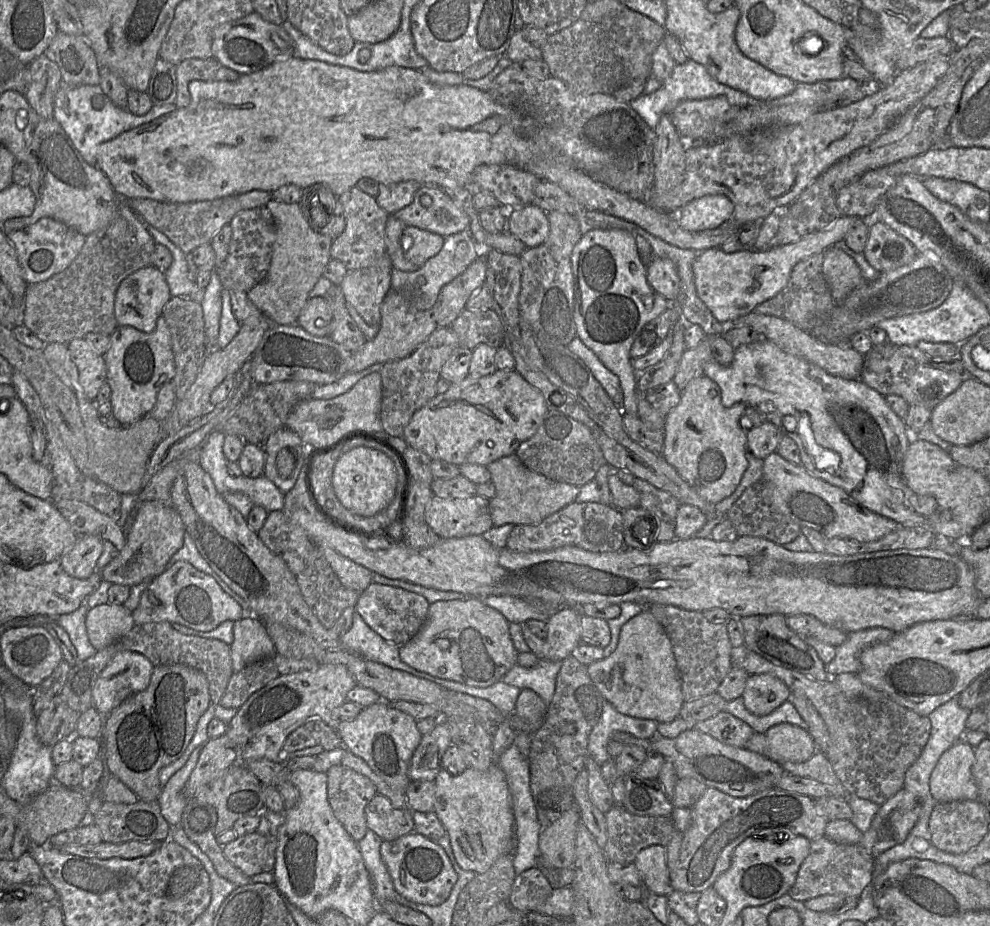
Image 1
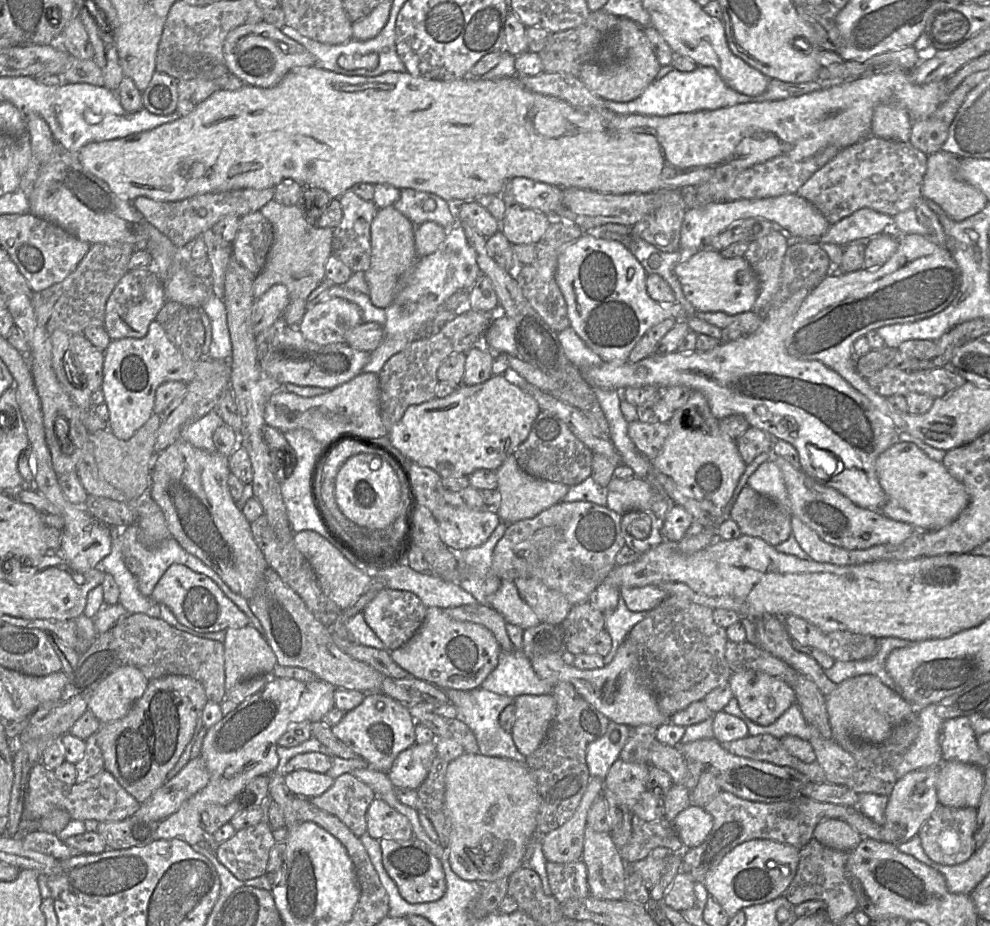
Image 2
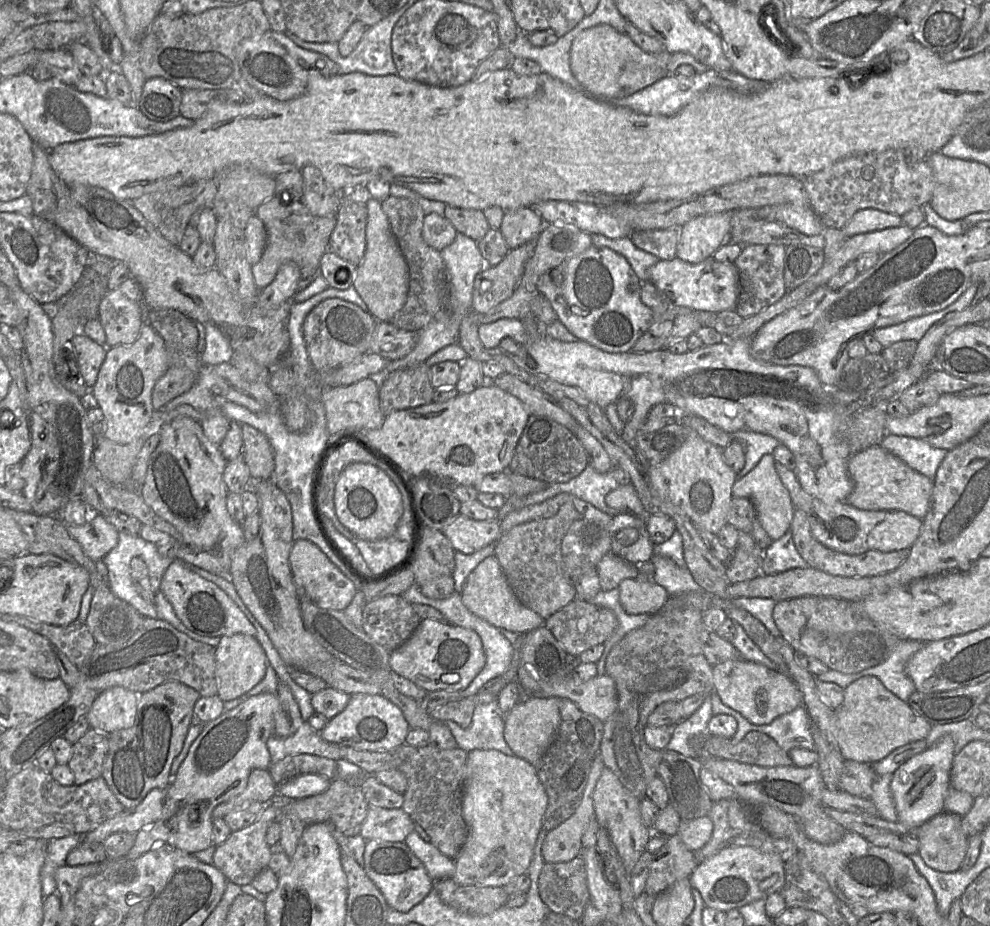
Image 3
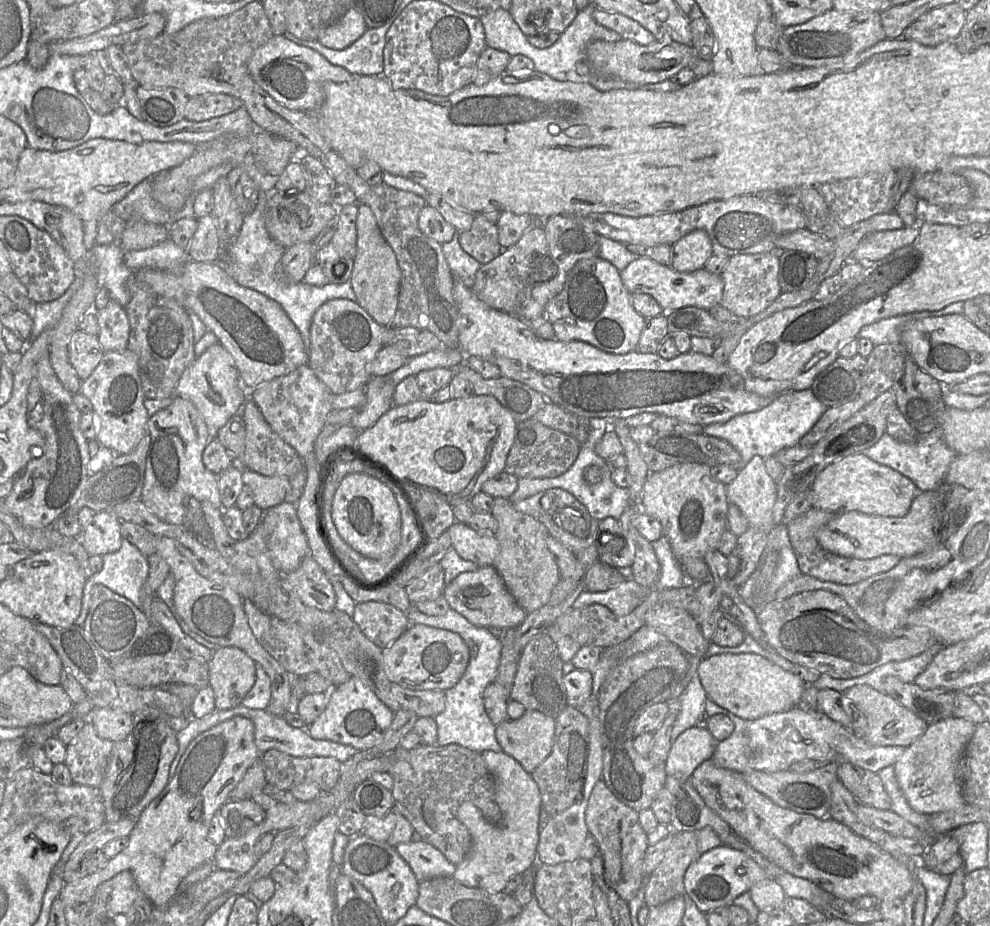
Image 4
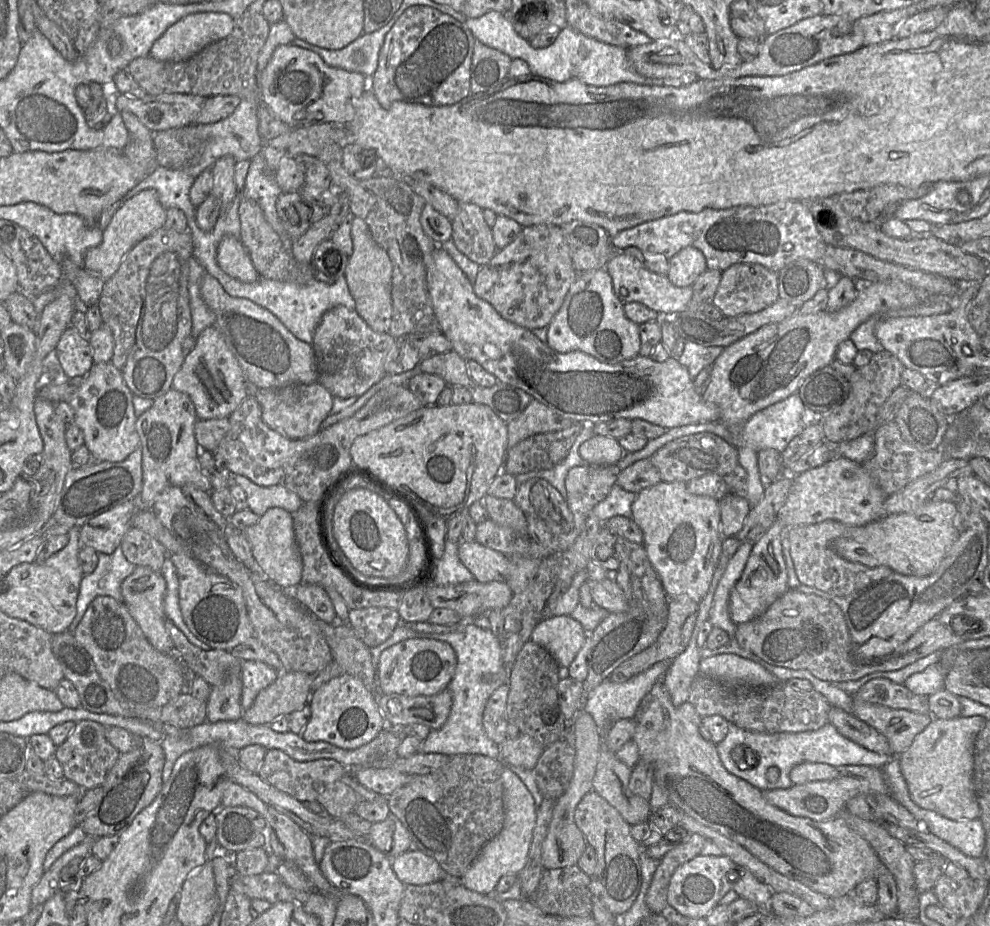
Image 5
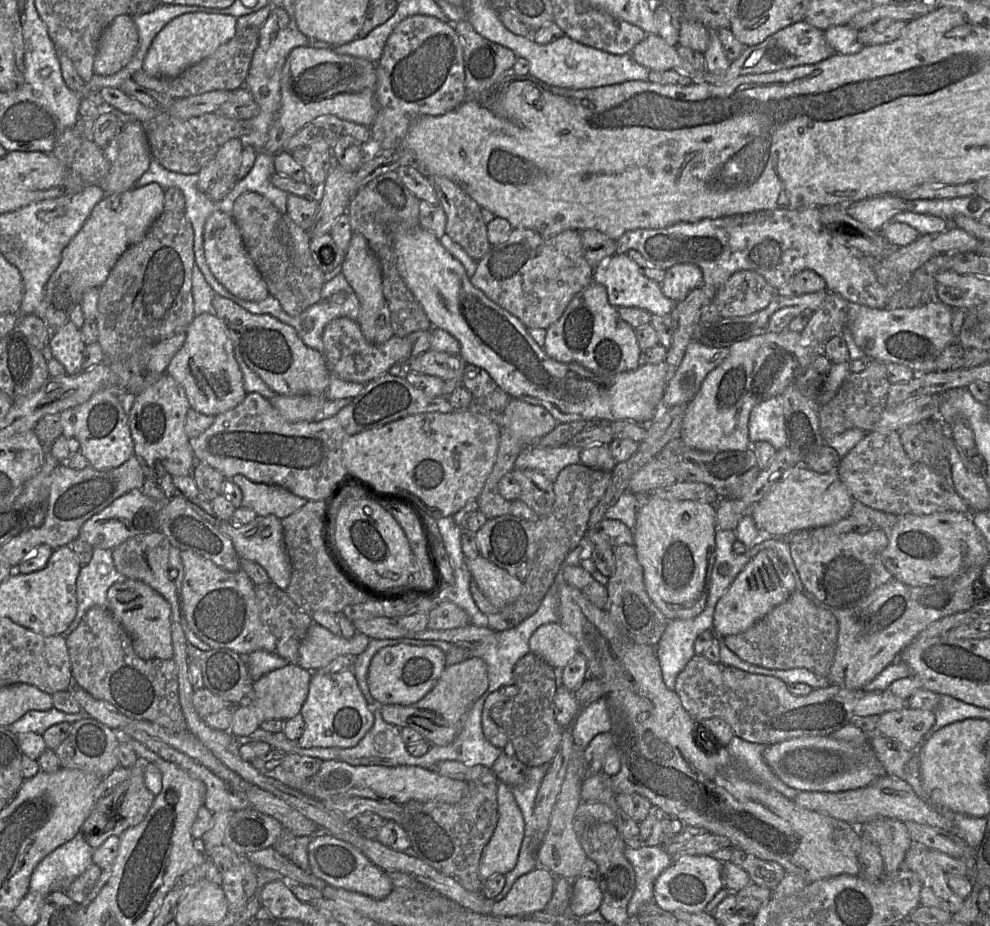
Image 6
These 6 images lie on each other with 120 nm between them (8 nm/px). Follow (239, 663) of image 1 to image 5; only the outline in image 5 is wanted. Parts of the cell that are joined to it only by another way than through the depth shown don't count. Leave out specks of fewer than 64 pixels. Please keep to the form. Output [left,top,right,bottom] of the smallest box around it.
[206,676,241,721]

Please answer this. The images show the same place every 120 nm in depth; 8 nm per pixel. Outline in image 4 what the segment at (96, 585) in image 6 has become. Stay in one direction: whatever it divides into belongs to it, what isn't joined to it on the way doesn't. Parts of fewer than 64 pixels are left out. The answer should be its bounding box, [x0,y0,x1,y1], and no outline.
[75,538,149,626]

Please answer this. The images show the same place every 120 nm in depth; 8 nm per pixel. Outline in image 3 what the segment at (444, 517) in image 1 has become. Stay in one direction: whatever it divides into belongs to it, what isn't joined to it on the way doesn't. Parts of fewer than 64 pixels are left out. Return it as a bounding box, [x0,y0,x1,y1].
[442,514,501,555]

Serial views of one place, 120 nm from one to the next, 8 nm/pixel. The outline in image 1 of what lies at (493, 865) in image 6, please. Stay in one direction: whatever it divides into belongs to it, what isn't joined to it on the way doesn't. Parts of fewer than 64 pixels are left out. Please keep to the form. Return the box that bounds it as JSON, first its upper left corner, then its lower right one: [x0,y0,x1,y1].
[433,763,515,874]

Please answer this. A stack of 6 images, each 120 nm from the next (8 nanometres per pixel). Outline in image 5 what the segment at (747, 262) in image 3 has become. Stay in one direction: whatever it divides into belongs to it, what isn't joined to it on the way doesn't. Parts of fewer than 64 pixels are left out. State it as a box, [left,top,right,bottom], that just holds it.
[713,263,779,316]

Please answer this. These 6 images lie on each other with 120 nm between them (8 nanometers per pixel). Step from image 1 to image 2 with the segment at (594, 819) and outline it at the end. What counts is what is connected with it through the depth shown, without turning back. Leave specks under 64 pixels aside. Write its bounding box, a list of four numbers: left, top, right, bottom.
[581,827,626,899]

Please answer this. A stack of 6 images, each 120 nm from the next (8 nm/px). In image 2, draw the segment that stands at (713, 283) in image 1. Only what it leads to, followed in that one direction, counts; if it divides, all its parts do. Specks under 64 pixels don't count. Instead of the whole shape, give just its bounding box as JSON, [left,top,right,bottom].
[675,208,893,314]

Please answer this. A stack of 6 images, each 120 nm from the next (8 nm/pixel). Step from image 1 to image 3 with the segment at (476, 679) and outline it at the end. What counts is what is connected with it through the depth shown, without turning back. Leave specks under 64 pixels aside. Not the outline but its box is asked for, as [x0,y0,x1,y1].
[389,618,485,692]

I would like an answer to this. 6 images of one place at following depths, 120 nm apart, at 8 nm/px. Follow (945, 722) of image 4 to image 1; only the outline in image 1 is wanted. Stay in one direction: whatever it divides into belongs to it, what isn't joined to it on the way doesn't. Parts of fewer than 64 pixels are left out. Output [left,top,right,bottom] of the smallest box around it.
[859,788,921,857]

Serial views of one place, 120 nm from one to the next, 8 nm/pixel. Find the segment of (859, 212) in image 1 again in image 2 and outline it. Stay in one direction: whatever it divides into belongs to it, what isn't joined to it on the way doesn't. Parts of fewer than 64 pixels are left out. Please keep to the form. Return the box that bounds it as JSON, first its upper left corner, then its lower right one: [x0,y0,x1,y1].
[797,135,928,225]

